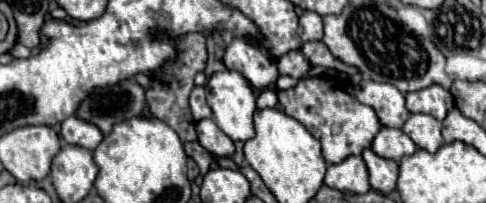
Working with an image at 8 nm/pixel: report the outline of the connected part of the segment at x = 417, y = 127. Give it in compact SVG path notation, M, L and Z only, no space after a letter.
M412 114L402 130L414 140L414 144L422 150L436 152L444 140L442 140L442 124L436 118L430 118L430 114Z

